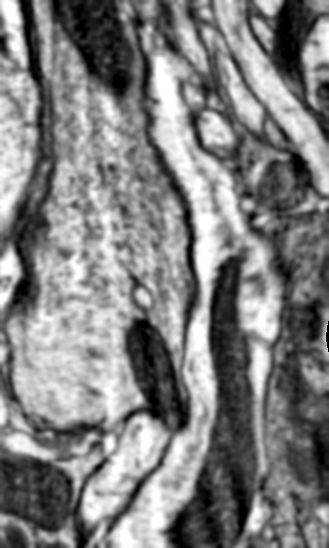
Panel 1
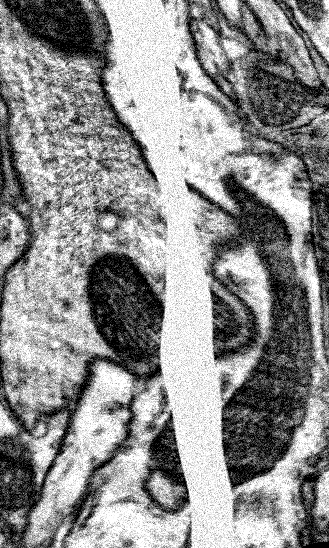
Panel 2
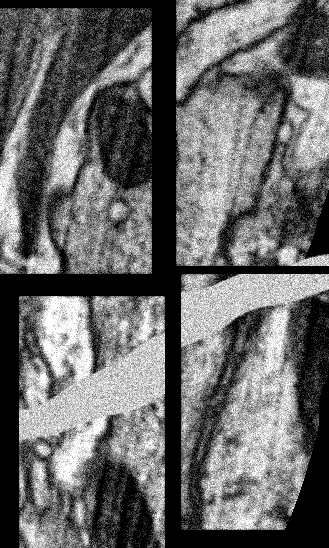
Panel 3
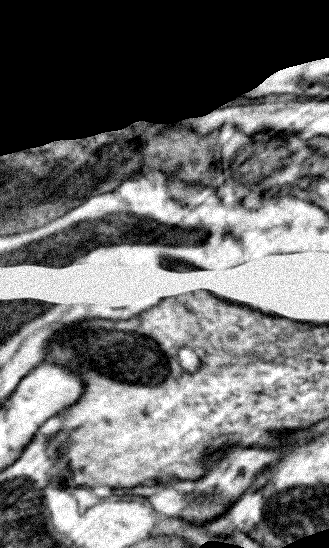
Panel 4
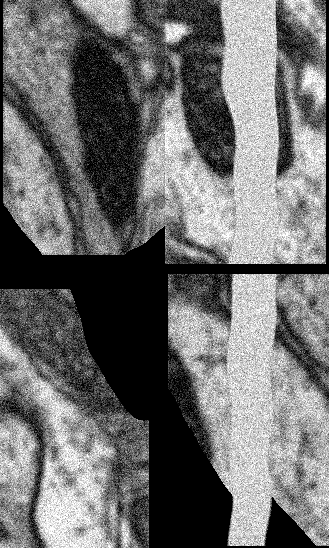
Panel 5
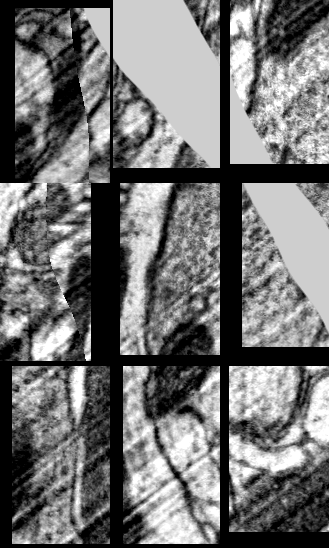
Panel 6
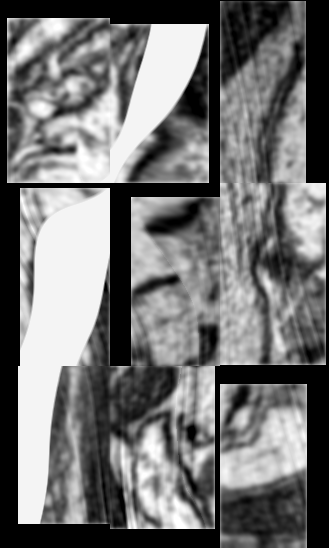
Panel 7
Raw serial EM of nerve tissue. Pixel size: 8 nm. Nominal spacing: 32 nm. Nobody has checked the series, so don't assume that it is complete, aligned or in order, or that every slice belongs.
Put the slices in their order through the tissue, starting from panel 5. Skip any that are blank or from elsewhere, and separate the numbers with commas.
5, 7, 2, 3, 4, 1, 6

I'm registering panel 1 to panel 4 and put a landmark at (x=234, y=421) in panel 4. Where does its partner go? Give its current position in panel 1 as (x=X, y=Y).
(x=64, y=271)

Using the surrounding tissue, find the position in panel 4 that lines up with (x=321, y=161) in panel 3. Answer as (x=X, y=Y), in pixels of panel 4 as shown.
(x=130, y=534)

